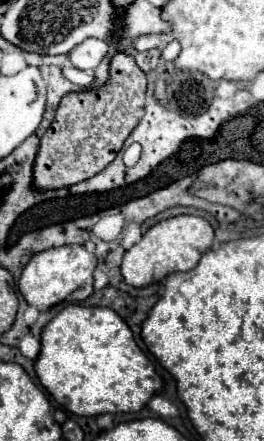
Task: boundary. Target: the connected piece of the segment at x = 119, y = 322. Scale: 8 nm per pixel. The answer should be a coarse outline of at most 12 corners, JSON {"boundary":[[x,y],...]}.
{"boundary":[[64,307],[36,375],[70,413],[136,413],[164,389],[126,321]]}

